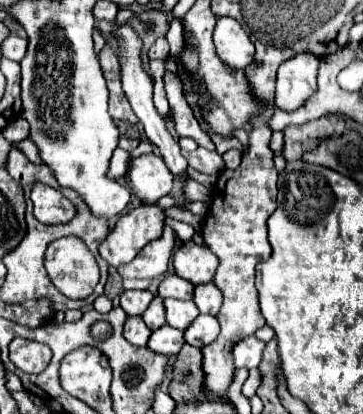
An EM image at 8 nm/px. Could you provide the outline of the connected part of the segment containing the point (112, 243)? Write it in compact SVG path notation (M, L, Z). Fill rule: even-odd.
M140 205L138 209L122 215L114 229L100 245L100 257L110 267L120 267L132 261L138 251L152 239L158 239L164 225L164 213L158 205Z

